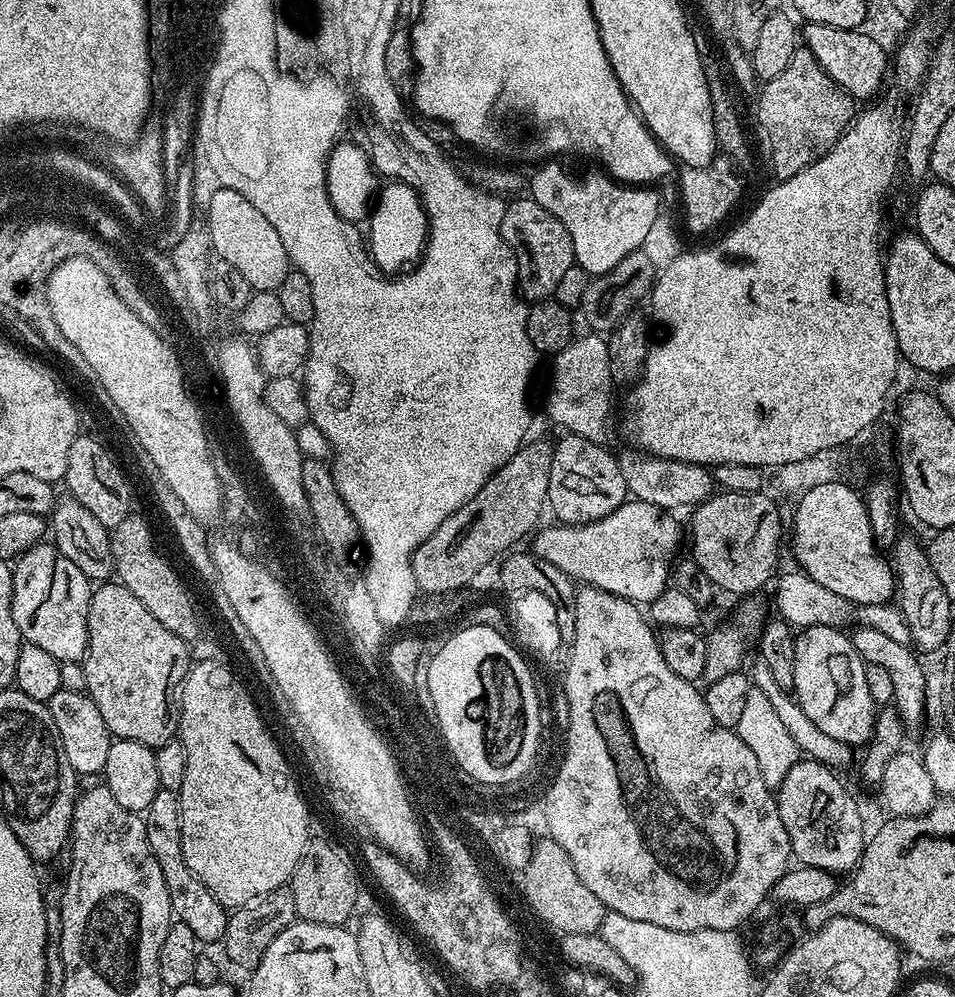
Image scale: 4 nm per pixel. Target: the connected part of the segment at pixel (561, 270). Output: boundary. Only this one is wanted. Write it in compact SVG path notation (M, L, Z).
M524 198L505 207L500 233L516 259L516 286L521 297L528 302L549 299L555 293L558 281L566 275L566 270L576 264L574 246L570 242L570 234L566 234L566 226L562 226L550 210L542 210L538 202Z

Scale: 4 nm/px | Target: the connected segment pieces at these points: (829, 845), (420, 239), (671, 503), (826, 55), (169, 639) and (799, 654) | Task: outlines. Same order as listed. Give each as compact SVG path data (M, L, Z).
M801 758L782 778L774 795L782 826L790 838L793 857L800 864L821 868L833 874L851 873L864 852L864 820L852 796L840 785L835 771L816 760Z
M394 182L379 191L371 211L368 225L368 249L375 267L386 274L401 271L413 265L427 245L428 218L423 201L413 185Z
M639 450L627 451L619 453L618 459L622 478L626 478L628 491L635 499L650 502L665 510L676 510L672 508L691 510L714 495L712 473L705 465L649 456Z
M805 23L802 28L802 44L810 50L810 54L814 54L822 71L830 74L830 78L834 78L837 86L846 90L853 101L871 101L885 87L883 84L886 84L890 72L889 53L861 32L860 28L838 30L838 26Z
M104 582L93 591L88 607L88 651L82 661L86 691L115 739L142 742L153 750L174 739L180 722L178 693L190 667L188 648L189 641L178 638L178 634L170 634L170 630L166 630L166 626L162 626L162 622L158 622L158 618L154 618L123 584Z
M810 626L795 637L795 643L793 682L790 688L794 693L796 704L802 706L806 718L810 718L810 722L814 722L814 726L818 726L822 734L838 738L838 742L849 746L867 745L875 730L878 705L870 698L870 685L868 685L870 672L858 650L854 650L851 635L847 631L844 633L840 628Z

